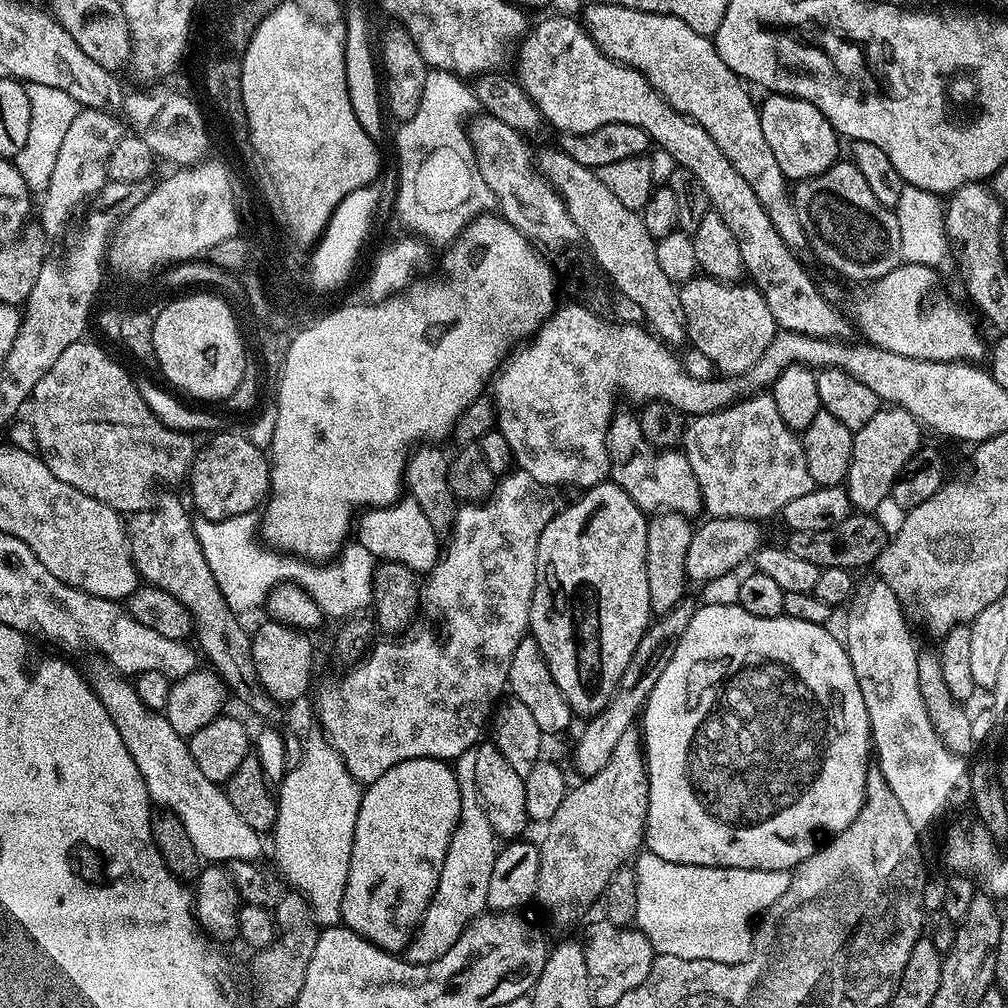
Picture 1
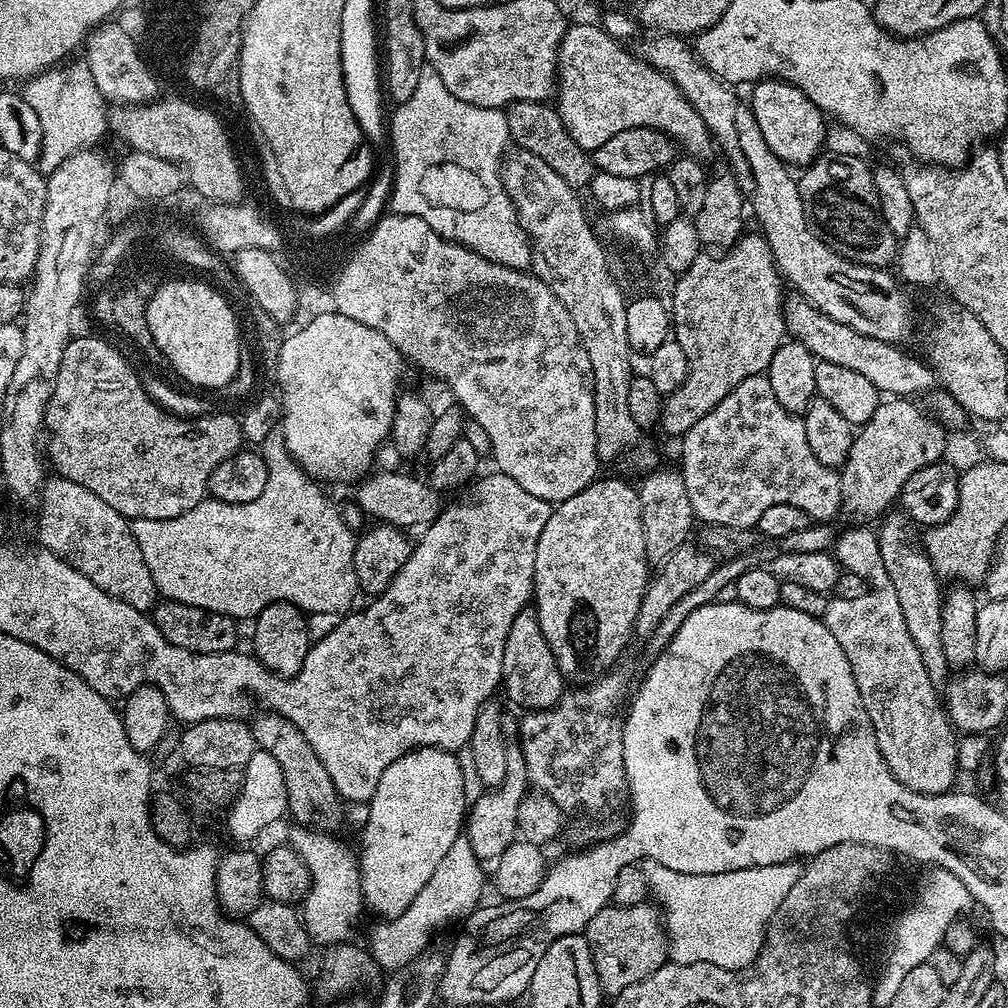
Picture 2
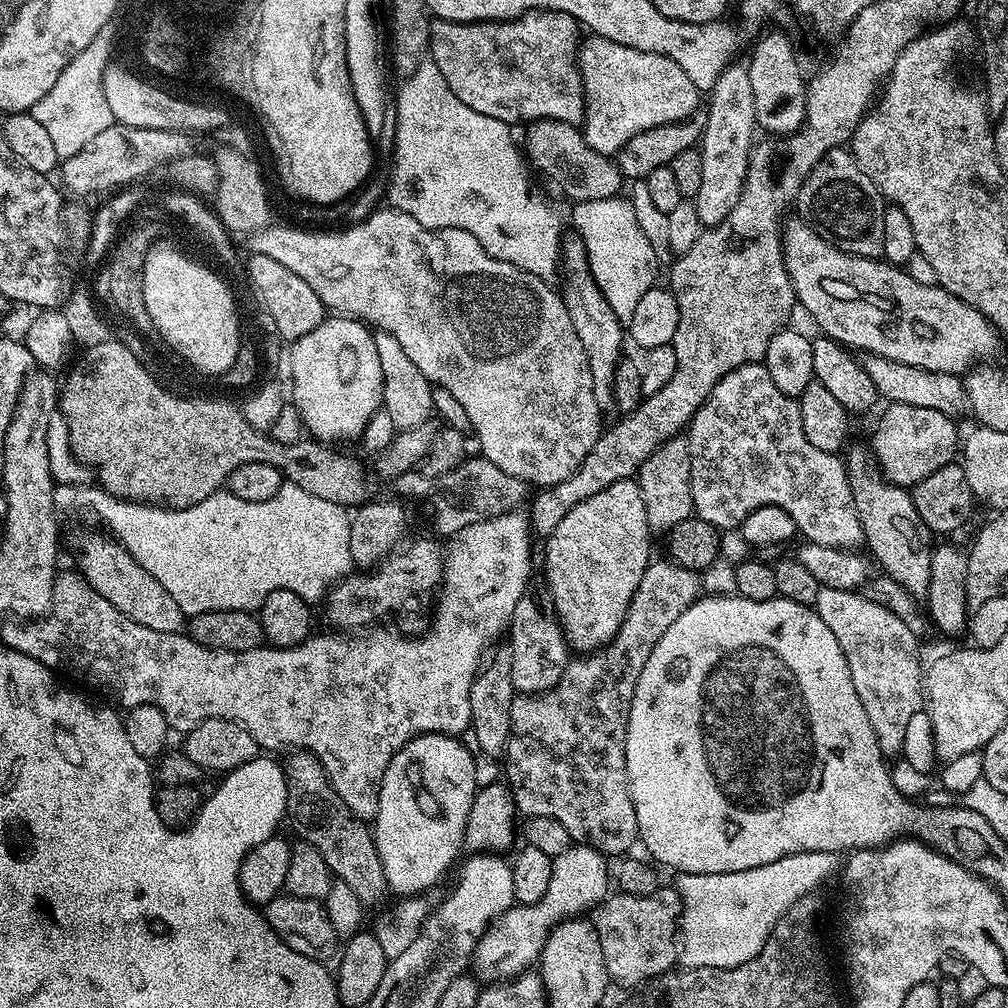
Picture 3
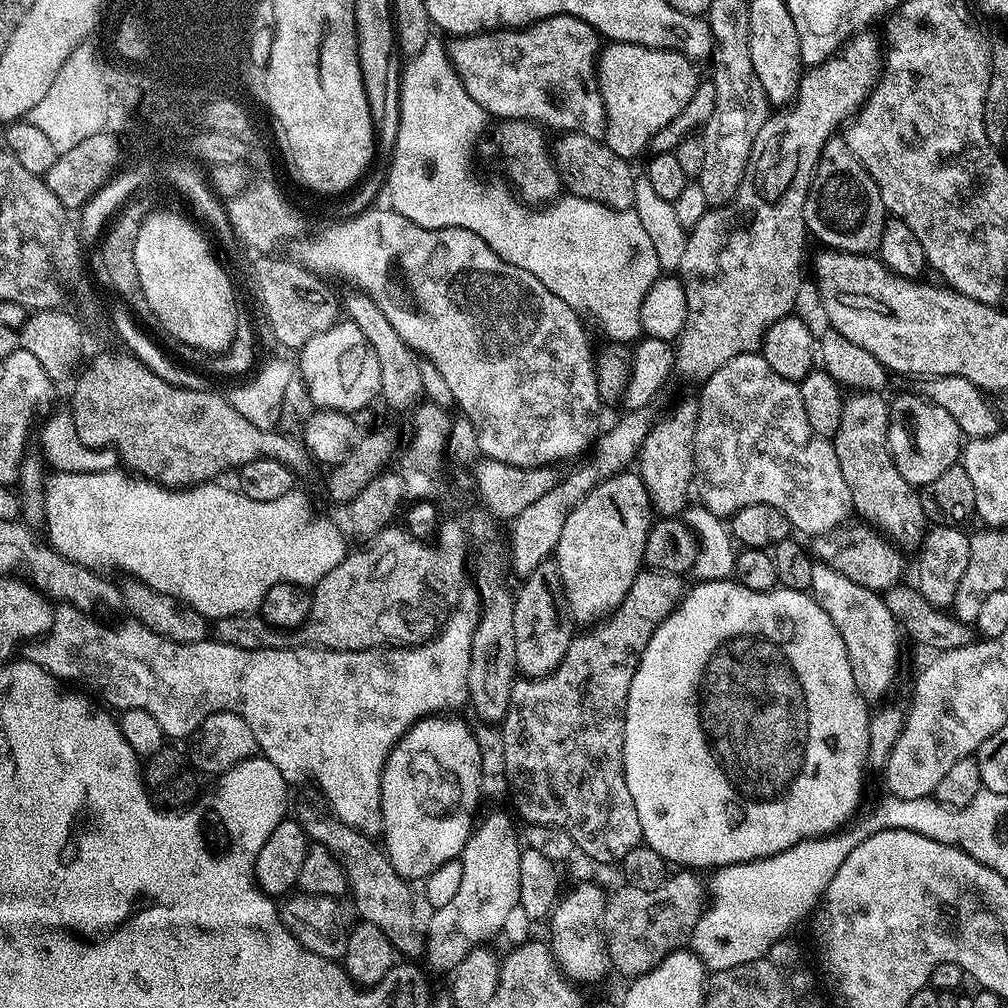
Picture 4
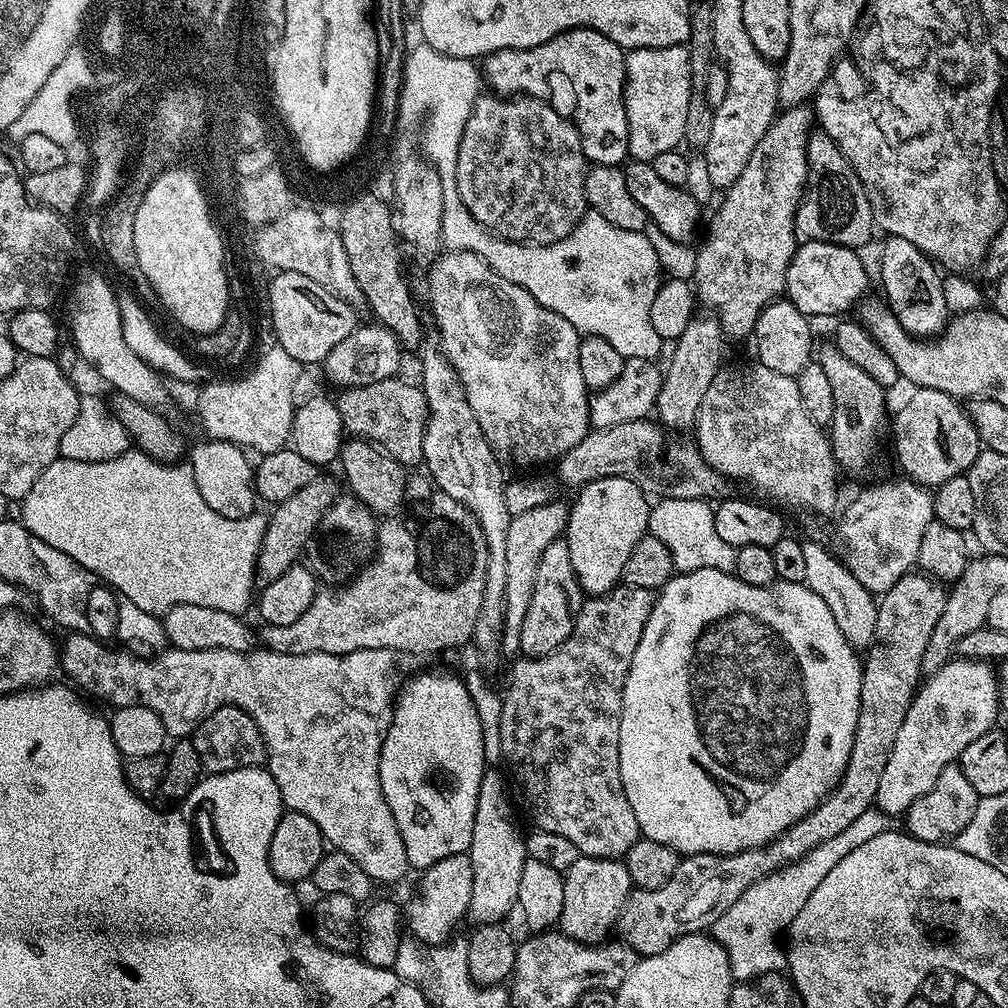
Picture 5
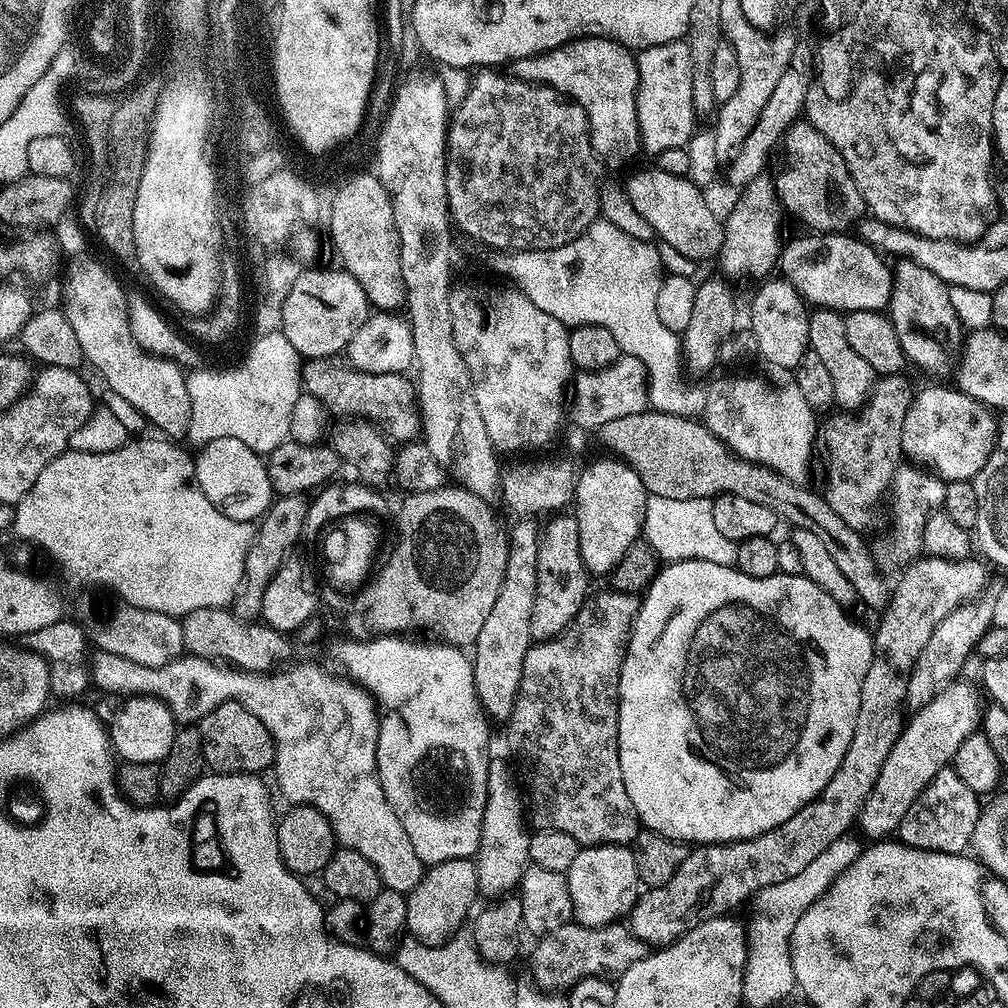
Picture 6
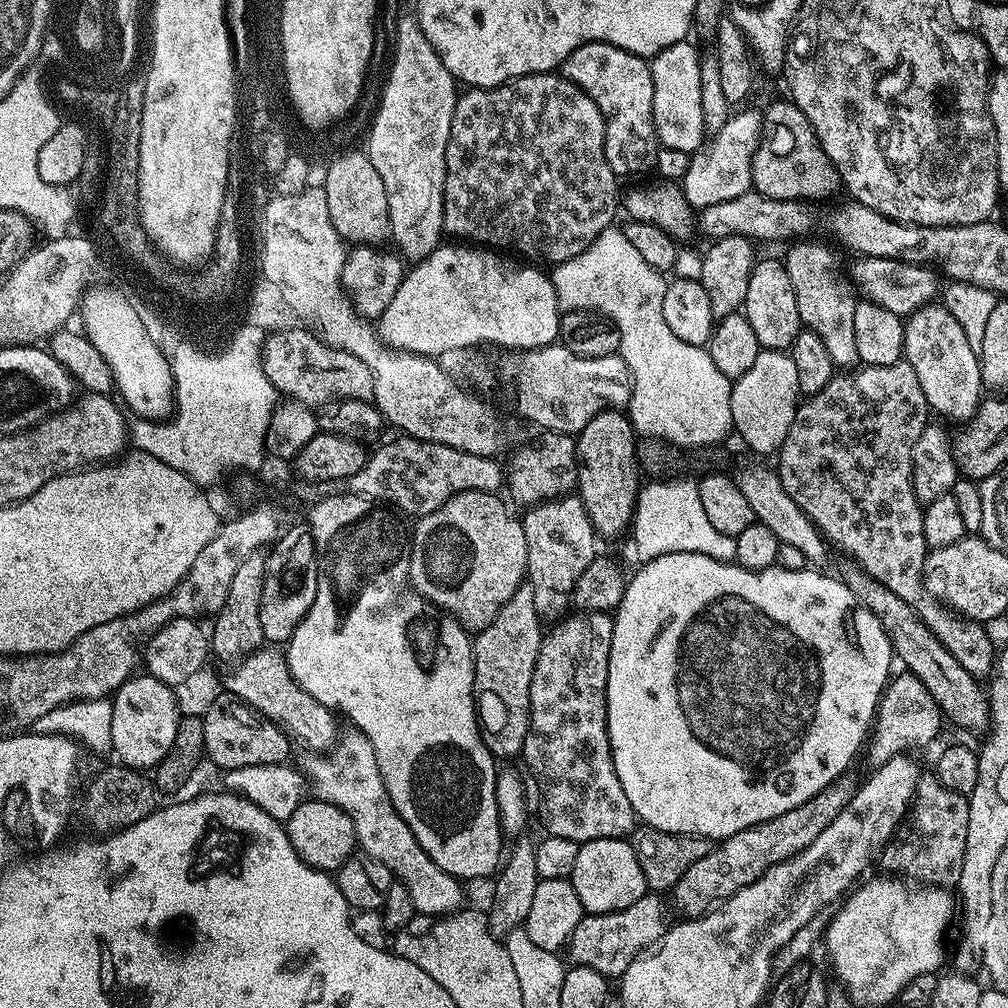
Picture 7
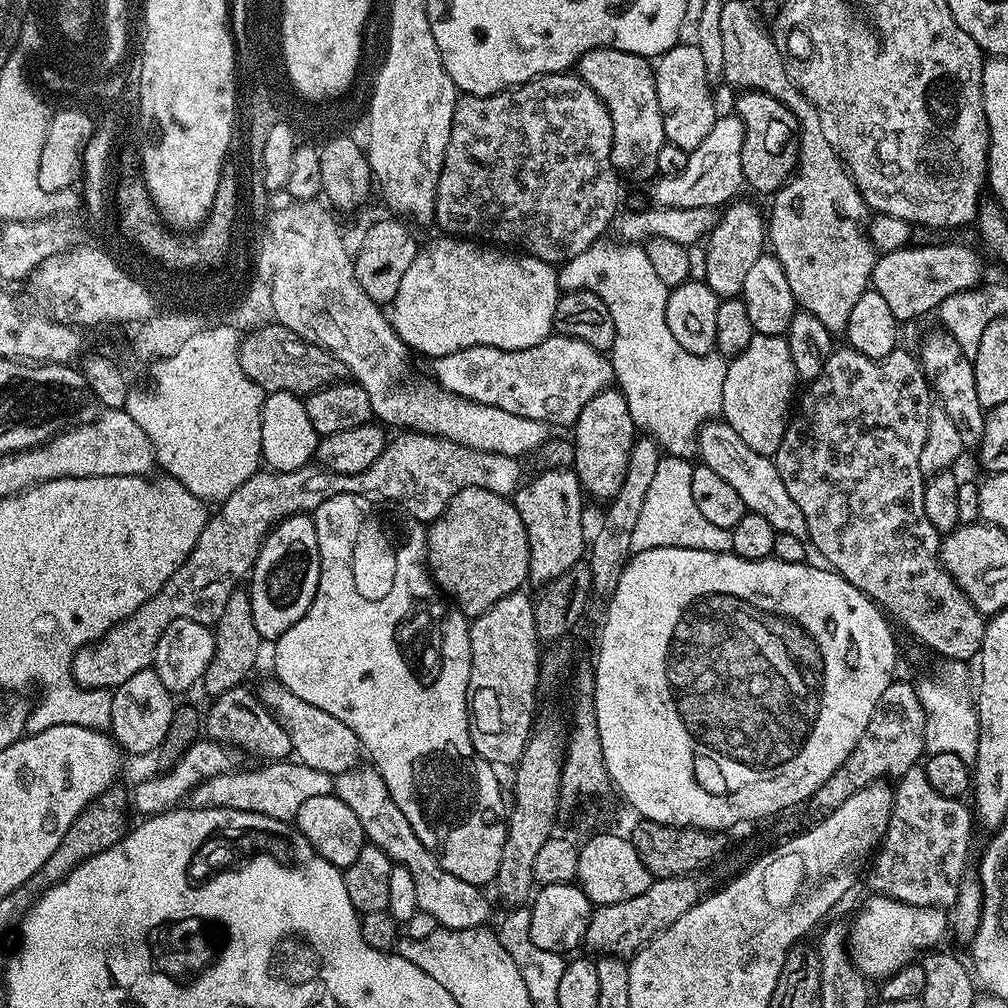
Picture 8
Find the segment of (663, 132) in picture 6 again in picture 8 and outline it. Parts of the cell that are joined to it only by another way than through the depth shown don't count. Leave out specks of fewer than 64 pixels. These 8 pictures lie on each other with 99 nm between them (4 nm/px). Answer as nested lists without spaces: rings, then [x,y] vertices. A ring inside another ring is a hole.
[[[678,42],[668,52],[663,52],[655,61],[658,106],[662,110],[662,126],[667,143],[689,150],[697,148],[710,134],[718,119],[716,100],[712,97],[713,81],[706,74],[706,62],[702,50],[694,42]]]

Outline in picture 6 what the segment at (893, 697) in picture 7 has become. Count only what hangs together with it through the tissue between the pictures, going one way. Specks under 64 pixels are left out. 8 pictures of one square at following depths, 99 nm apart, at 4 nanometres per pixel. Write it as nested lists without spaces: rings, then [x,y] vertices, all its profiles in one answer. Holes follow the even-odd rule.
[[[969,602],[956,608],[930,634],[930,639],[926,641],[926,646],[922,646],[922,654],[914,662],[912,672],[908,676],[908,696],[906,704],[909,709],[915,710],[926,706],[940,693],[944,685],[953,683],[956,676],[964,668],[964,663],[968,660],[971,652],[977,651],[980,639],[993,627],[992,619],[994,610],[987,603]]]

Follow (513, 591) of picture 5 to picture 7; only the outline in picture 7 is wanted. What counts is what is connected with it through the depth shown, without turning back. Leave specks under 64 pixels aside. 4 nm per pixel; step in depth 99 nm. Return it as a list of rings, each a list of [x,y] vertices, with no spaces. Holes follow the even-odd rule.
[[[527,582],[498,610],[494,622],[475,633],[472,640],[474,658],[474,694],[476,719],[480,722],[480,736],[493,757],[519,757],[530,727],[530,678],[534,678],[534,662],[542,639],[542,621],[534,610],[534,590]]]

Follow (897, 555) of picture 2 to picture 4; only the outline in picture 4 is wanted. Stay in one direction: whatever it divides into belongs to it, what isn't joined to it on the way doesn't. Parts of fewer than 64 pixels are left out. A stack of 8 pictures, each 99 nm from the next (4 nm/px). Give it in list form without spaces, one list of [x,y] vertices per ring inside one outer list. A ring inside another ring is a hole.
[[[855,392],[842,406],[842,422],[832,440],[838,454],[842,479],[850,490],[852,512],[863,521],[886,533],[901,549],[919,549],[924,541],[926,517],[919,491],[898,474],[896,460],[888,449],[889,401],[879,392]]]

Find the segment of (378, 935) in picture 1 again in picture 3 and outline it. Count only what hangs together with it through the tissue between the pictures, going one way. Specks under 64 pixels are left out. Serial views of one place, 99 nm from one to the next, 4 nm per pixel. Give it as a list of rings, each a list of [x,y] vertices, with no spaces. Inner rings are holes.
[[[441,732],[415,736],[398,750],[398,754],[394,754],[390,766],[386,766],[386,774],[382,774],[374,835],[386,882],[395,895],[397,892],[397,897],[415,897],[427,893],[427,888],[434,887],[447,874],[452,860],[461,859],[466,818],[478,789],[475,782],[477,757],[473,749],[468,749],[462,741],[454,736],[443,736]]]

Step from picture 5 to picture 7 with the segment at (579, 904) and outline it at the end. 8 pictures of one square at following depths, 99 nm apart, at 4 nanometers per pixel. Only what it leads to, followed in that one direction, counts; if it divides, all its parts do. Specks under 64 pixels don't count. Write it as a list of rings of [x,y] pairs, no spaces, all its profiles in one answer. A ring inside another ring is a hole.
[[[598,838],[581,844],[570,879],[578,894],[578,902],[582,902],[588,914],[610,914],[626,910],[626,906],[634,906],[634,902],[638,902],[638,898],[649,891],[642,866],[638,866],[632,845],[624,838]]]

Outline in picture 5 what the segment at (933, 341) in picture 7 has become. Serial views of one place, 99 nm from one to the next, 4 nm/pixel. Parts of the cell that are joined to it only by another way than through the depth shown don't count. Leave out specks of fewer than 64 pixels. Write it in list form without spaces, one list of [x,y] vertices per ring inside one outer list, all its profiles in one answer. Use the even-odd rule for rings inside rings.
[[[888,236],[880,250],[880,282],[884,298],[899,324],[915,336],[936,336],[943,331],[950,318],[944,300],[943,275],[935,261],[906,238]]]

